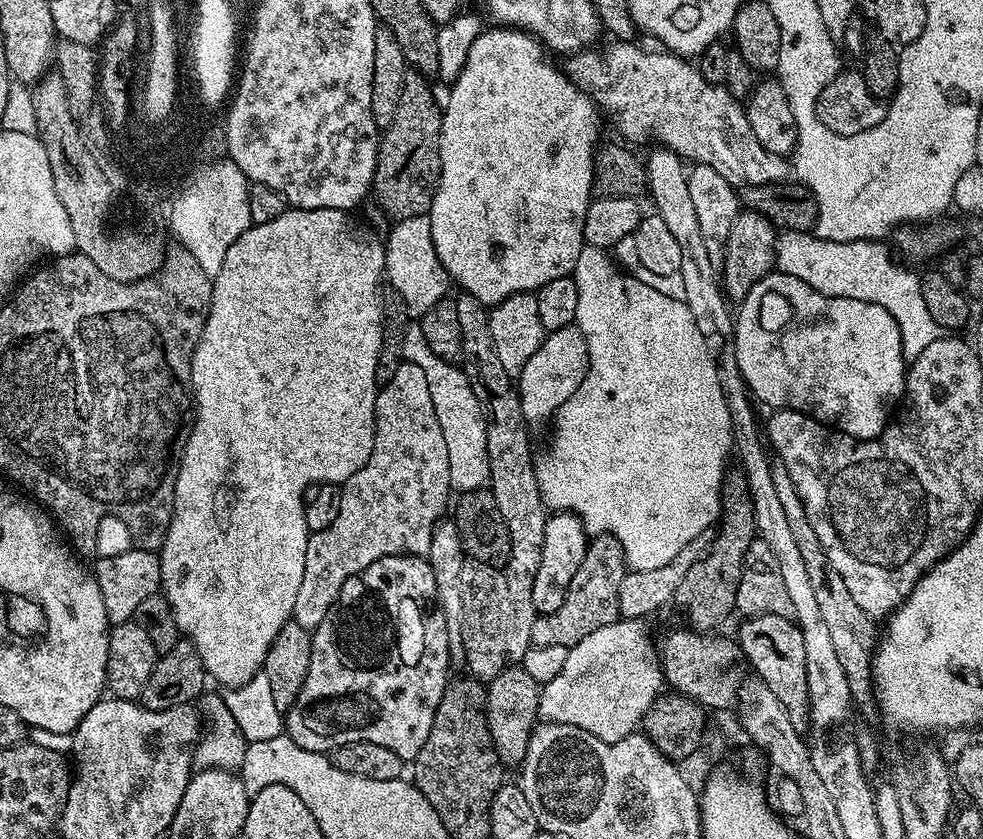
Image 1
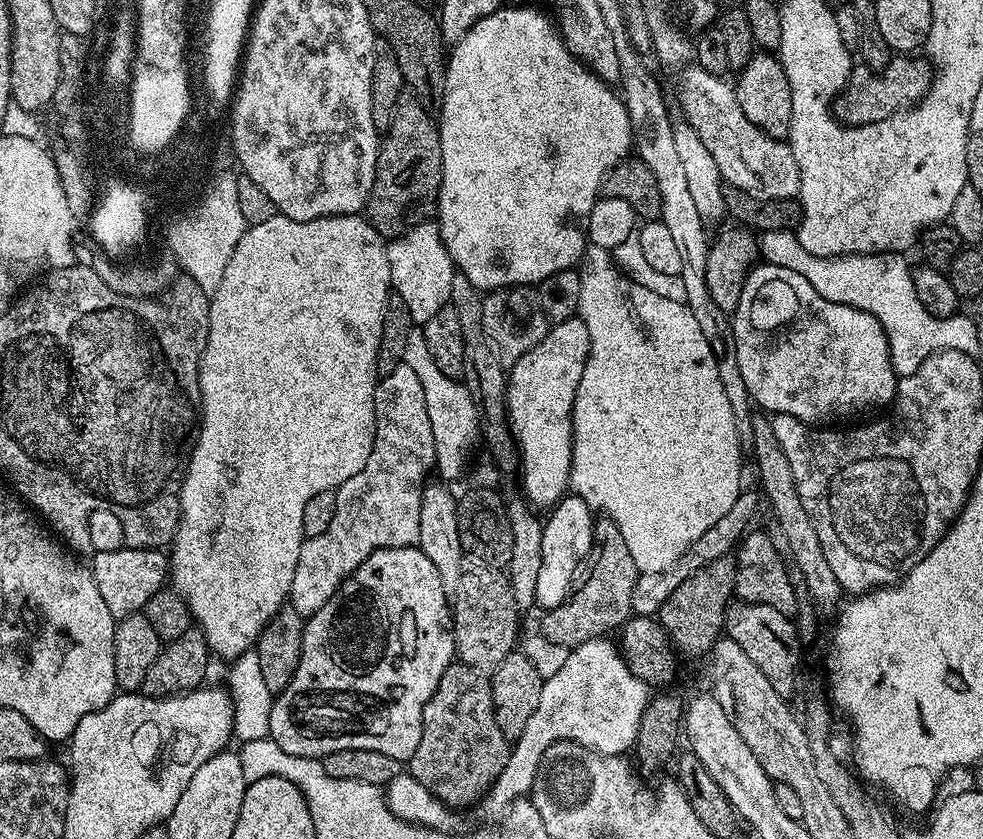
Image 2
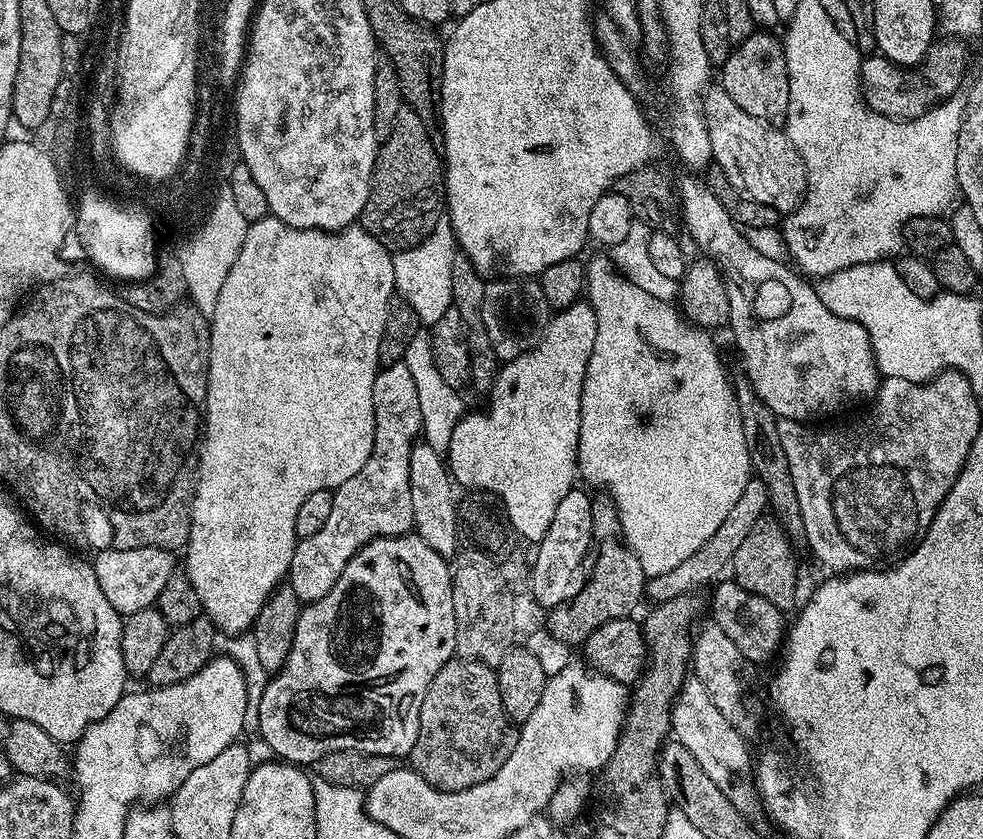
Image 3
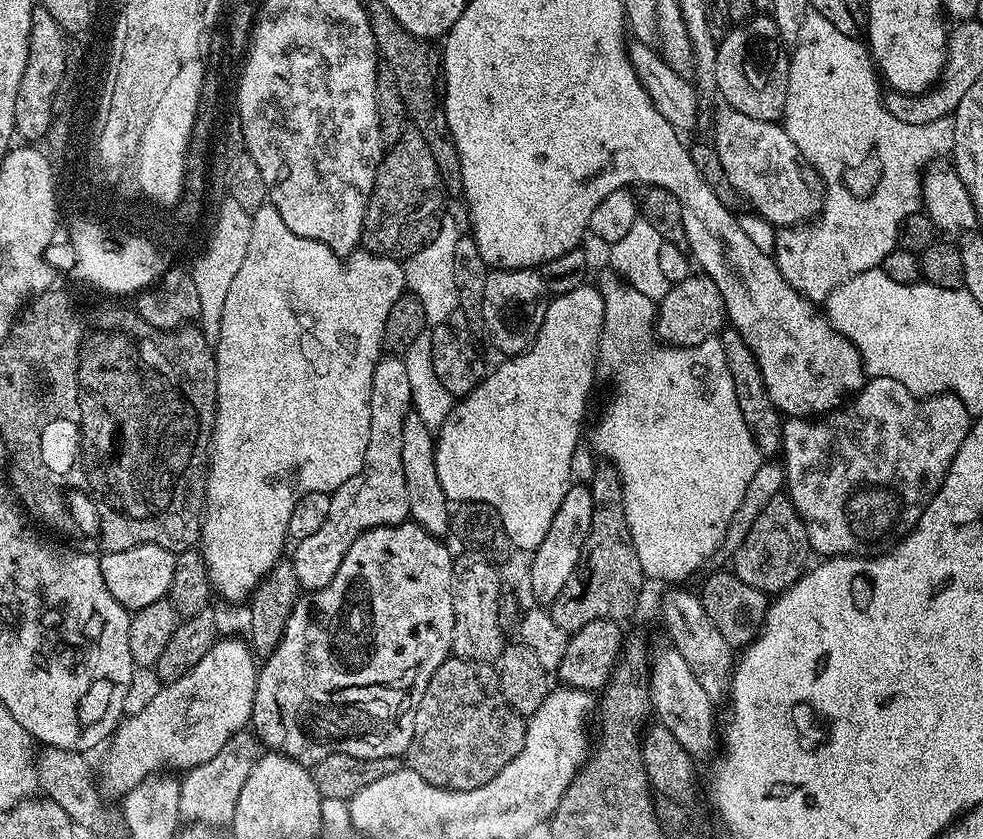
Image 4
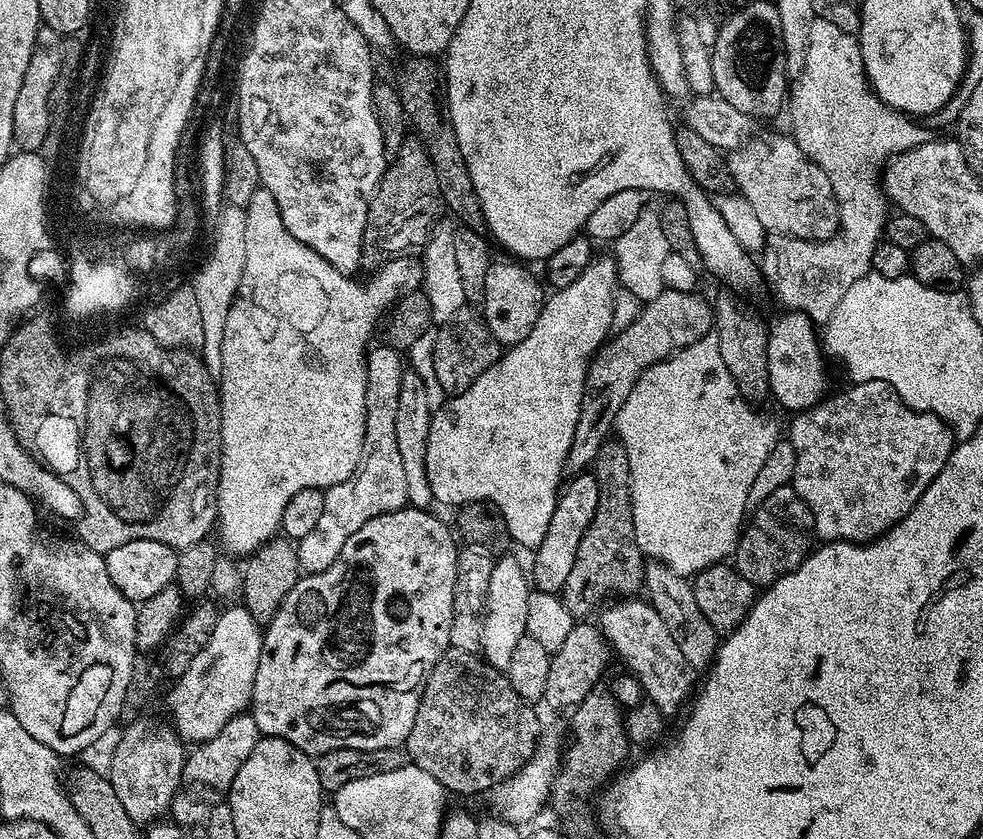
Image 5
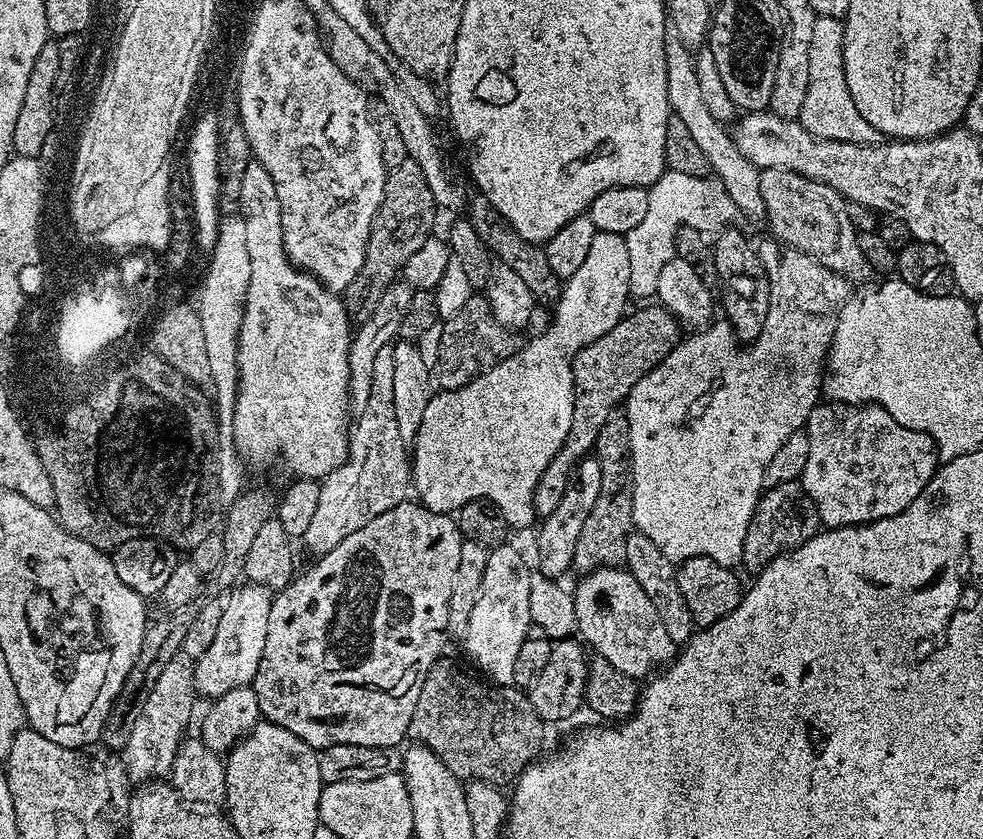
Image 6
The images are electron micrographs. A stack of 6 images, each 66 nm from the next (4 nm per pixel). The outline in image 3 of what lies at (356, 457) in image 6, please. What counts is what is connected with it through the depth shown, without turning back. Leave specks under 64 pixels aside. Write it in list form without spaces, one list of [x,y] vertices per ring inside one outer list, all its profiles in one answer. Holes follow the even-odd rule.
[[[403,362],[381,367],[374,378],[372,387],[374,394],[374,446],[370,450],[370,458],[366,458],[366,466],[354,474],[342,486],[332,492],[334,507],[330,509],[330,519],[326,526],[318,530],[318,534],[297,543],[292,561],[288,567],[287,583],[298,594],[302,602],[311,602],[330,594],[334,582],[346,570],[346,562],[362,550],[371,540],[383,536],[406,536],[414,528],[414,506],[410,506],[410,450],[422,436],[422,409],[418,406],[418,386],[414,386],[414,377]]]

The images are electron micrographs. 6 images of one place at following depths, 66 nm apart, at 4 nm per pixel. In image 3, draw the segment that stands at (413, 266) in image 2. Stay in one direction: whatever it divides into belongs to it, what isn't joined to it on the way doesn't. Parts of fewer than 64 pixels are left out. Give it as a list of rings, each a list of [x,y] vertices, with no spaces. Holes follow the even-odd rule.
[[[441,218],[430,230],[422,242],[413,248],[399,249],[393,255],[394,282],[399,299],[414,310],[421,325],[431,326],[438,322],[452,308],[452,291],[450,290],[450,273],[454,270],[454,258],[458,254],[456,235],[452,223],[447,218]]]

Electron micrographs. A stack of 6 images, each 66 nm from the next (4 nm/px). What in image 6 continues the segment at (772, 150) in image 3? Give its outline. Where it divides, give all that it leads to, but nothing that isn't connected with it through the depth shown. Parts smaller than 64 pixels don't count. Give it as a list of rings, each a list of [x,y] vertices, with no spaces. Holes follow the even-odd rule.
[[[772,170],[767,183],[760,189],[764,203],[764,216],[773,237],[789,248],[797,248],[815,258],[828,269],[839,272],[851,283],[862,282],[872,276],[872,268],[858,250],[858,228],[852,225],[848,213],[849,201],[838,190],[791,170]]]

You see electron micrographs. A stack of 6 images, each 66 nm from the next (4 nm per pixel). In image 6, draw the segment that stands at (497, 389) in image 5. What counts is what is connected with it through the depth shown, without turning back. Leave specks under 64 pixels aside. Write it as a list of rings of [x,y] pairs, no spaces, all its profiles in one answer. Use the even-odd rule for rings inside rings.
[[[596,231],[594,242],[590,246],[589,252],[586,253],[586,259],[582,261],[582,267],[570,279],[563,281],[560,298],[554,305],[556,313],[552,316],[552,325],[545,332],[538,333],[525,348],[517,347],[512,355],[507,356],[502,362],[498,362],[490,370],[486,370],[478,378],[474,378],[466,386],[455,390],[440,390],[433,395],[430,406],[426,406],[426,414],[422,414],[422,426],[418,426],[418,434],[410,448],[410,484],[414,489],[415,495],[416,492],[420,495],[417,496],[419,503],[423,504],[431,512],[452,514],[470,500],[489,500],[502,513],[508,525],[513,529],[524,528],[531,520],[535,521],[537,519],[536,511],[532,505],[534,492],[542,478],[542,474],[546,470],[546,466],[550,466],[554,454],[558,454],[558,450],[562,450],[562,446],[566,442],[566,434],[570,434],[570,422],[574,422],[574,394],[576,393],[576,387],[574,386],[572,359],[583,348],[590,346],[590,342],[602,338],[602,334],[610,334],[610,330],[614,330],[614,326],[618,326],[618,322],[624,319],[626,315],[624,303],[630,300],[629,282],[630,267],[624,237],[618,234],[606,234],[605,232]]]

